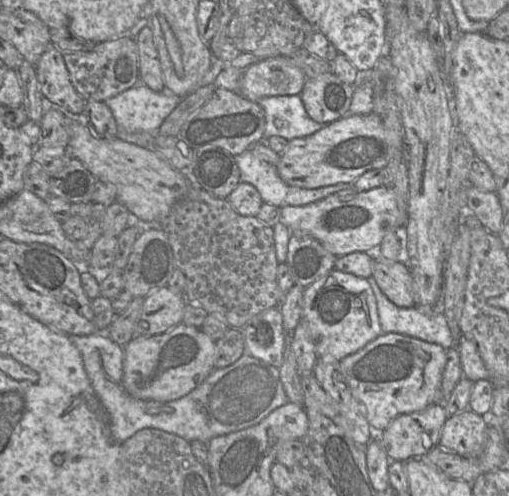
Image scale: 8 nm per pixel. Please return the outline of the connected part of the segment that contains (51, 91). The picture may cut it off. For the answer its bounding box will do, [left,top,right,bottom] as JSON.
[35,43,85,115]

